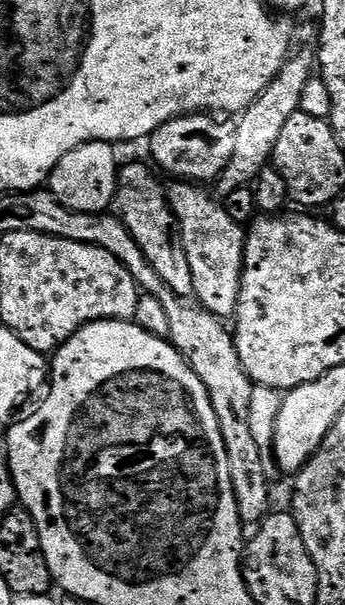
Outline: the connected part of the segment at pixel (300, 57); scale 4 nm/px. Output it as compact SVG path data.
M312 48L297 50L286 60L283 69L269 83L267 89L243 111L238 118L235 148L226 169L215 181L214 192L218 198L228 199L235 191L256 180L265 166L272 160L275 142L279 139L287 120L300 110L303 88L312 78L316 66L316 54Z

